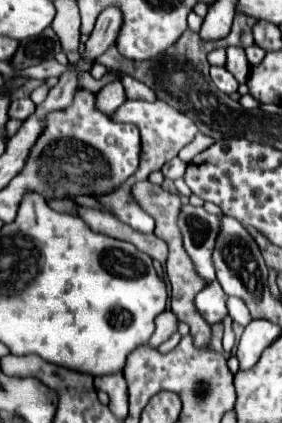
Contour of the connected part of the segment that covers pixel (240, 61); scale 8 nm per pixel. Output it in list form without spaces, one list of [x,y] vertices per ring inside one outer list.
[[[228,48],[226,54],[228,54],[228,62],[226,62],[228,72],[238,80],[238,84],[246,84],[248,74],[250,74],[250,64],[246,60],[244,50],[242,48]]]

